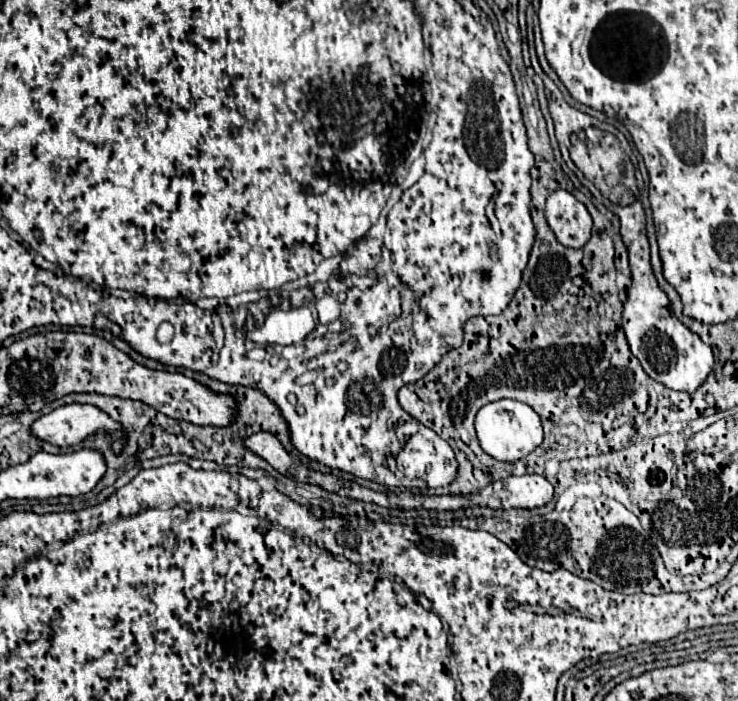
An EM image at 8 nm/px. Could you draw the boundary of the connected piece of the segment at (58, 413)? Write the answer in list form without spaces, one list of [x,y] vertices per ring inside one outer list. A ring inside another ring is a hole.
[[[72,403],[72,405],[64,405],[58,407],[54,411],[50,411],[48,415],[42,415],[40,419],[34,421],[32,425],[32,435],[36,435],[42,441],[48,441],[52,445],[58,447],[70,447],[70,445],[78,445],[82,443],[86,437],[94,435],[94,433],[104,433],[110,439],[110,447],[116,455],[120,455],[126,447],[126,435],[122,425],[118,425],[118,421],[114,421],[110,415],[106,415],[102,409],[94,407],[94,405],[80,405],[80,403]]]

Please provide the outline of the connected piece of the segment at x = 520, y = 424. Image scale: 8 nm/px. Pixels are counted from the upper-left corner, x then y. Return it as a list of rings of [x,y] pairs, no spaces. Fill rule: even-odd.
[[[500,399],[484,405],[476,415],[476,433],[480,447],[498,461],[518,461],[532,453],[542,443],[542,423],[538,413],[526,403],[514,399]]]

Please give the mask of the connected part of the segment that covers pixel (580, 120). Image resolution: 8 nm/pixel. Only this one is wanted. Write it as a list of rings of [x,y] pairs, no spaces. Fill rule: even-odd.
[[[540,71],[540,77],[544,81],[544,91],[546,91],[546,99],[548,99],[548,109],[550,109],[550,117],[554,121],[556,127],[556,139],[560,145],[570,145],[570,135],[574,131],[584,129],[586,125],[590,125],[590,117],[580,113],[578,109],[570,107],[564,99],[562,93],[558,91],[558,87],[552,83],[550,77],[546,77],[544,71]]]

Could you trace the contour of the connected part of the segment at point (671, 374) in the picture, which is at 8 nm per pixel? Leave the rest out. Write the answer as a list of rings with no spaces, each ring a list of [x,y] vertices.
[[[636,201],[628,207],[608,207],[608,209],[620,217],[620,235],[630,255],[632,285],[628,289],[628,299],[624,303],[624,313],[622,313],[622,325],[626,331],[630,351],[654,381],[674,391],[694,393],[712,371],[714,365],[712,349],[706,343],[702,343],[702,339],[696,333],[684,327],[672,315],[672,309],[668,309],[670,301],[658,287],[650,267],[650,245],[646,239],[646,217],[642,203]]]

